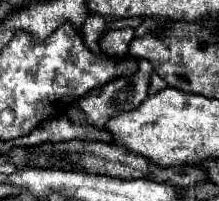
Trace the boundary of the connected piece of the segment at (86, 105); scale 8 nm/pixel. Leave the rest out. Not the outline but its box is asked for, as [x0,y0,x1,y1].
[76,59,152,129]

